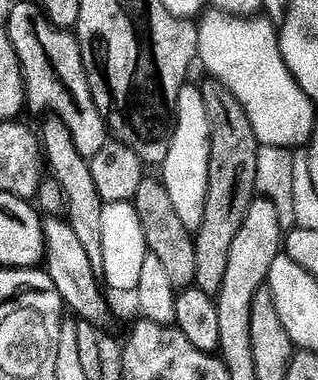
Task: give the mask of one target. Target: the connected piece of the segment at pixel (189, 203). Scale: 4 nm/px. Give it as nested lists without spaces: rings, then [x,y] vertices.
[[[187,84],[182,87],[178,97],[176,121],[172,144],[168,156],[160,167],[160,181],[168,192],[172,205],[176,207],[184,228],[198,231],[204,220],[204,204],[208,192],[208,160],[210,159],[210,125],[208,108],[204,108],[204,96],[197,85]]]

